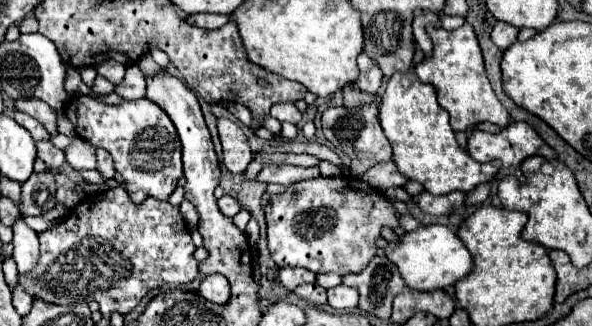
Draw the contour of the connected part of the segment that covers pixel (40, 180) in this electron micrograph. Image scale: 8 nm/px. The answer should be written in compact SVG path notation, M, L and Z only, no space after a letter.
M43 173L27 179L21 189L19 209L23 215L43 215L55 207L55 181L53 175Z

